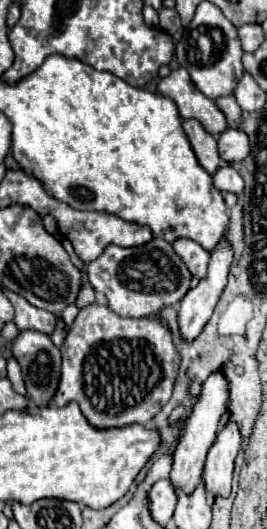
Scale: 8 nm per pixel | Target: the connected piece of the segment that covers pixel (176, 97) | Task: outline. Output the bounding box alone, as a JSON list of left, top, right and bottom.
[157,68,227,136]

